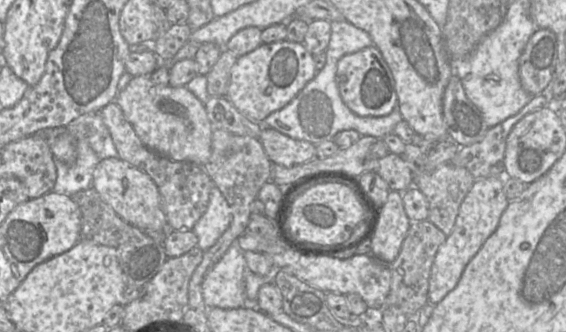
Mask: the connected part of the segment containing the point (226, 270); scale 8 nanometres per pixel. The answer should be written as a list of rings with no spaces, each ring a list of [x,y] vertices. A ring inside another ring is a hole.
[[[237,239],[229,247],[222,258],[206,274],[202,282],[202,296],[207,307],[232,309],[238,307],[252,308],[262,311],[258,302],[258,291],[265,283],[274,283],[275,269],[267,275],[258,275],[246,267],[244,251],[237,244]]]

